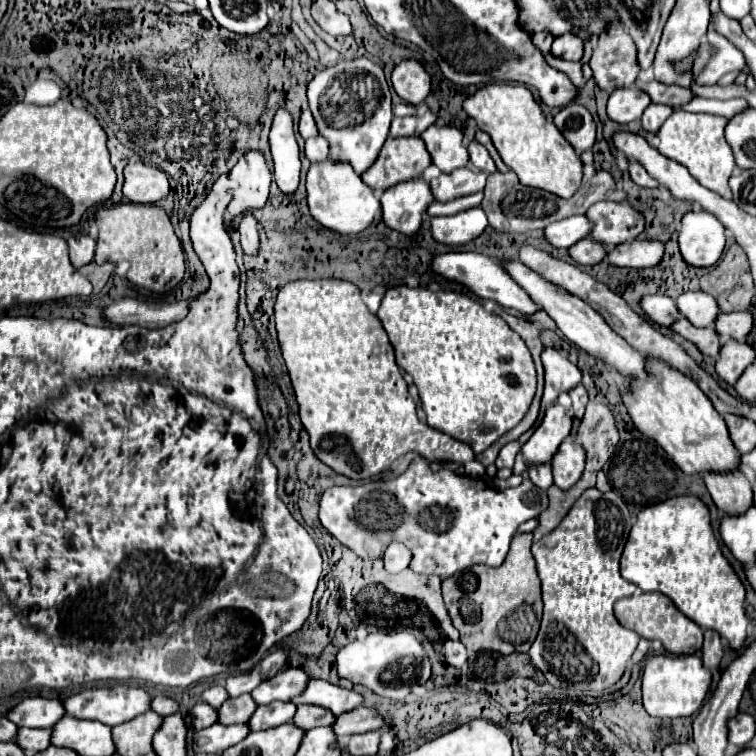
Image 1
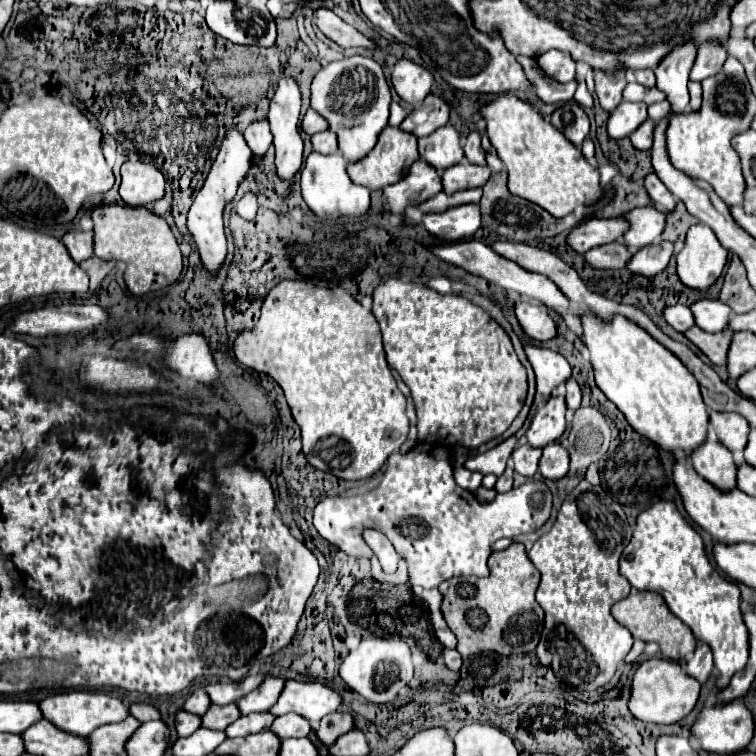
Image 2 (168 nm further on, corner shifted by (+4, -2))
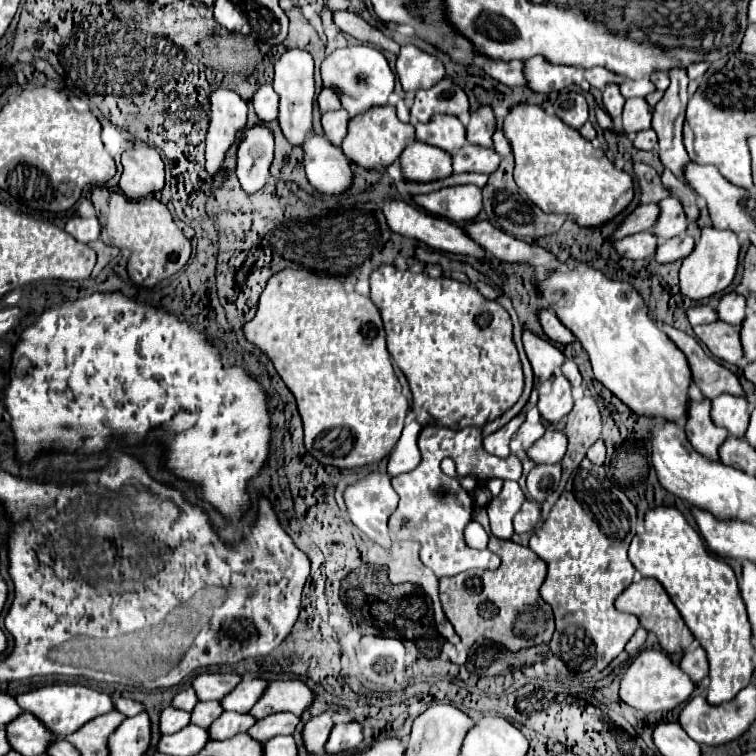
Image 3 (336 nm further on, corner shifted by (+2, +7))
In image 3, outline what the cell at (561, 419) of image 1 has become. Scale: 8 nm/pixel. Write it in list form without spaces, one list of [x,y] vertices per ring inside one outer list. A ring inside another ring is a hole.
[[[557,377],[553,381],[551,393],[539,397],[537,409],[547,423],[559,423],[573,409],[573,397],[571,397],[569,381],[565,377]]]

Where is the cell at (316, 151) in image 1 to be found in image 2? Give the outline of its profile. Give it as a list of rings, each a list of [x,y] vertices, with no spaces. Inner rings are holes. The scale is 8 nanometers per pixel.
[[[329,130],[313,134],[311,142],[313,142],[313,150],[317,150],[319,154],[335,154],[339,150],[337,148],[337,136]]]

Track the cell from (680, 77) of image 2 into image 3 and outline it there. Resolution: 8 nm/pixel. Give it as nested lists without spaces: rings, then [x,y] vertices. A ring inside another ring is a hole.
[[[675,67],[669,71],[669,79],[671,79],[671,85],[667,87],[663,99],[655,105],[655,111],[653,111],[653,123],[651,127],[655,129],[657,137],[659,137],[659,159],[661,163],[677,177],[677,179],[683,179],[683,183],[687,183],[685,179],[685,167],[687,163],[691,163],[685,147],[683,147],[683,139],[681,139],[681,127],[683,127],[683,111],[685,111],[685,105],[687,105],[687,83],[689,83],[689,77],[687,77],[687,69],[683,67]]]

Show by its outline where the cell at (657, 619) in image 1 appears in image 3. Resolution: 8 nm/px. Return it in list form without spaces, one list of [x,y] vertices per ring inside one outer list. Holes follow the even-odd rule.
[[[639,579],[635,583],[631,583],[615,601],[615,607],[619,611],[625,613],[633,613],[637,615],[639,623],[647,629],[653,631],[659,639],[659,645],[663,647],[665,653],[673,655],[673,653],[683,653],[691,643],[693,643],[693,633],[689,631],[689,627],[685,625],[681,613],[677,611],[677,607],[673,605],[673,601],[669,599],[667,591],[663,589],[663,585],[657,579]]]

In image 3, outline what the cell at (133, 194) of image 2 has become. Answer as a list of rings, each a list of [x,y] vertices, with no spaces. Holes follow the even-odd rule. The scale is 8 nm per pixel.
[[[147,145],[129,149],[123,153],[121,163],[123,175],[119,179],[119,187],[129,199],[139,199],[163,189],[165,165],[155,149]]]

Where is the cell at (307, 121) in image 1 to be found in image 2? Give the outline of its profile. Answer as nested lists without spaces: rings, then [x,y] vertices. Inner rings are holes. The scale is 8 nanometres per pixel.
[[[309,108],[307,114],[305,114],[305,118],[303,118],[303,130],[307,134],[317,134],[317,132],[323,132],[325,128],[329,128],[327,120],[319,112],[315,112],[313,108]]]

